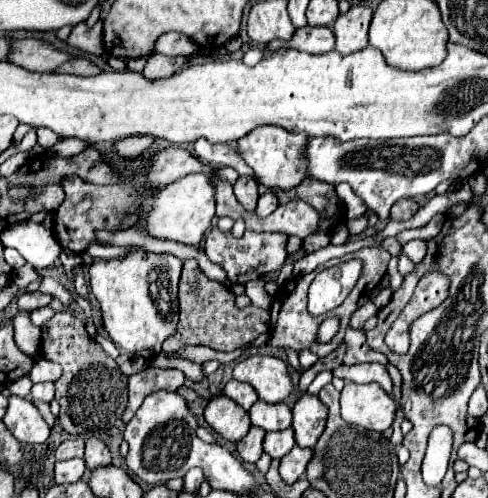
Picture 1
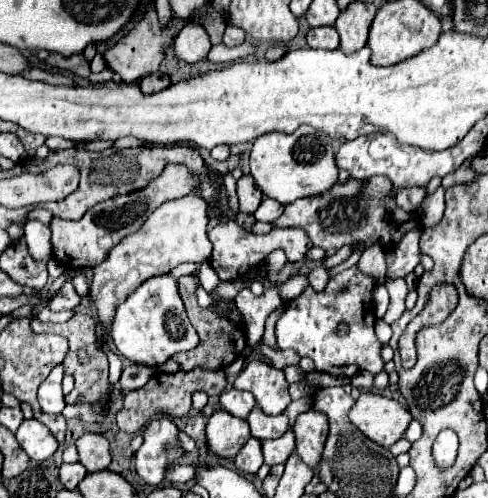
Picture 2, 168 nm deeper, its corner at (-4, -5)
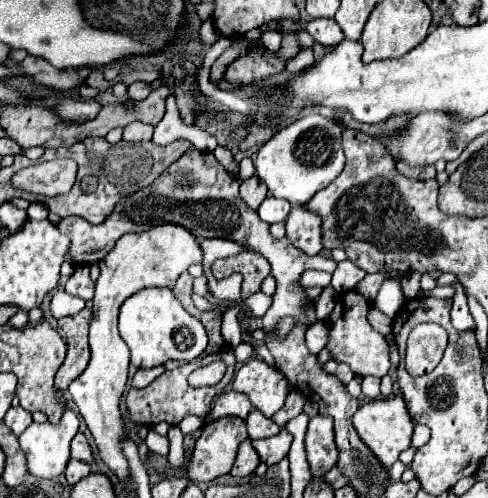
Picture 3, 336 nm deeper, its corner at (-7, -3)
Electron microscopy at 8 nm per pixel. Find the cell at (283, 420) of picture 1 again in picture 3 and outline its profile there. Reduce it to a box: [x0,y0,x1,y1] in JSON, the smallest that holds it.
[246,409,280,439]

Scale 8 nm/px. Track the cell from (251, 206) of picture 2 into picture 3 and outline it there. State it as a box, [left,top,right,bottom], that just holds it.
[240,175,268,209]

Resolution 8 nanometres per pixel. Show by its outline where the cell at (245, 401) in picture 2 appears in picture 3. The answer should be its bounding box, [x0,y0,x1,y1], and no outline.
[206,389,252,423]

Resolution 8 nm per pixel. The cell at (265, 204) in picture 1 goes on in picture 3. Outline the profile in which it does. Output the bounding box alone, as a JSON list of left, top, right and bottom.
[258,197,290,223]

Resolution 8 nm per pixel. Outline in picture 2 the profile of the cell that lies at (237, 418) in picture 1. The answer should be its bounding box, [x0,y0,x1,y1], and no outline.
[207,411,249,459]

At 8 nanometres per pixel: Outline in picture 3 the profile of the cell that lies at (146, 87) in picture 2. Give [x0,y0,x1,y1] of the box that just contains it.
[128,81,152,99]

